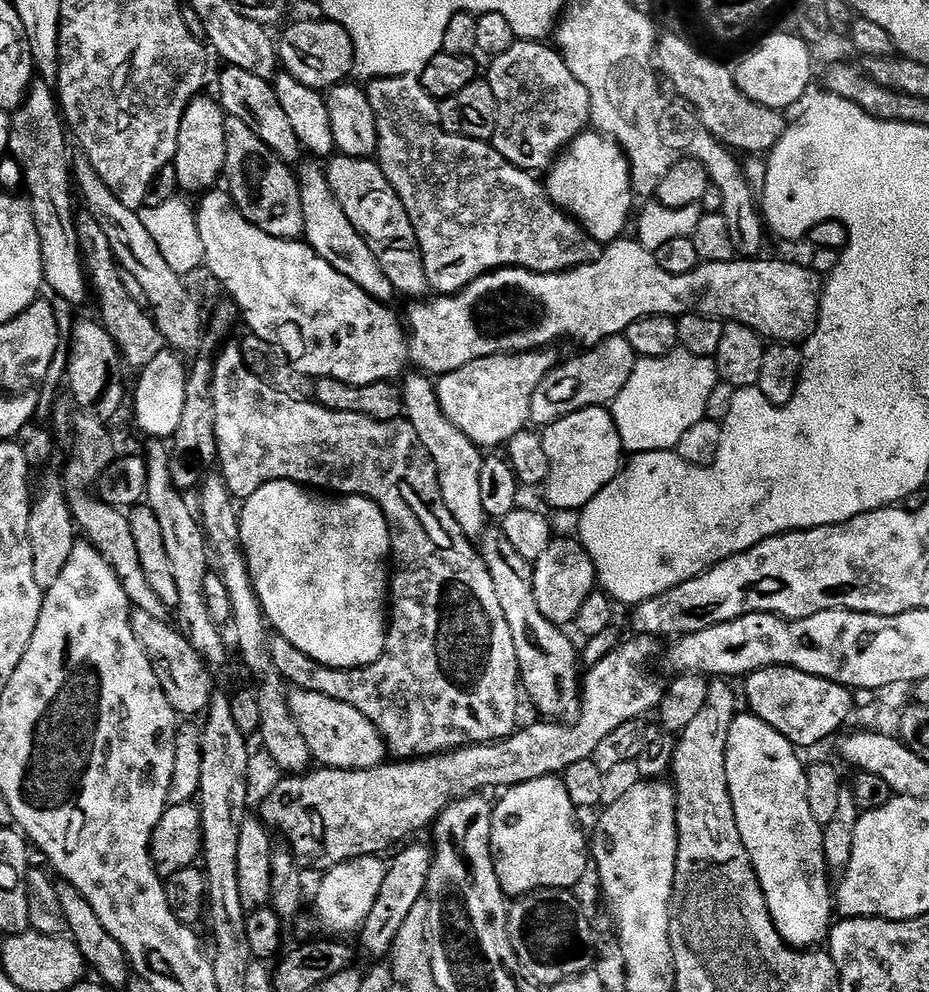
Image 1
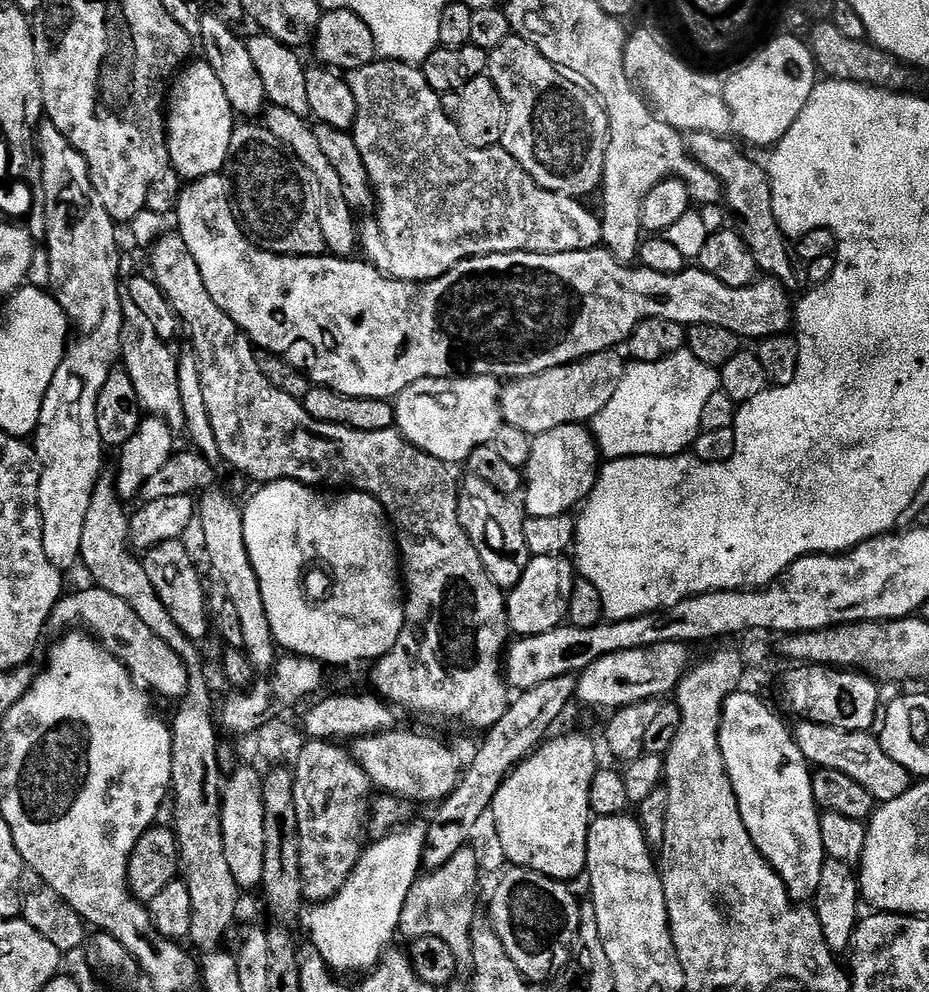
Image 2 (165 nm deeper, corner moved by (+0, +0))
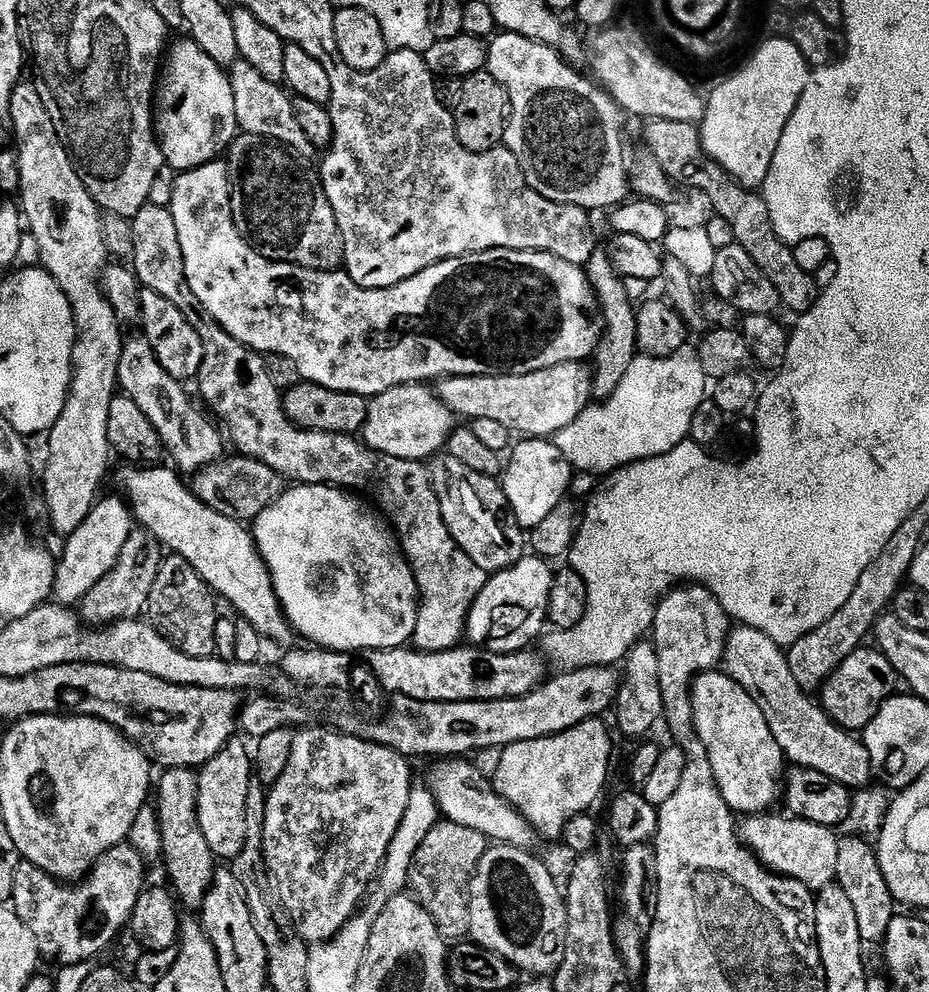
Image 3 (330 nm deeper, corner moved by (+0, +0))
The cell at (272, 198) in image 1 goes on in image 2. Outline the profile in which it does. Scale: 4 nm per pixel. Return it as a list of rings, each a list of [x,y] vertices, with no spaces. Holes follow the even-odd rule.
[[[256,122],[237,123],[230,138],[226,175],[230,181],[231,195],[234,197],[235,211],[243,227],[258,241],[259,247],[276,256],[325,255],[326,238],[322,238],[322,226],[318,222],[320,193],[314,174],[310,174],[307,166],[285,144],[278,142],[278,138],[274,138],[268,128]]]

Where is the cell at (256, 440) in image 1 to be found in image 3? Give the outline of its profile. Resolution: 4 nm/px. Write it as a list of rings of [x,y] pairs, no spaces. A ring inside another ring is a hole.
[[[149,203],[142,206],[142,210],[138,210],[136,216],[131,217],[130,223],[134,234],[134,250],[130,257],[130,264],[135,271],[136,279],[144,288],[154,290],[158,294],[162,294],[162,298],[174,302],[174,306],[178,306],[178,310],[182,310],[182,314],[186,314],[190,326],[194,326],[194,330],[198,330],[198,334],[202,338],[204,361],[198,377],[200,396],[216,411],[215,419],[226,429],[226,436],[231,447],[233,444],[236,447],[233,449],[239,455],[248,456],[251,460],[257,460],[270,466],[270,470],[274,470],[284,477],[285,481],[291,482],[293,485],[331,484],[351,490],[356,494],[363,494],[365,497],[373,496],[377,504],[375,507],[383,513],[392,531],[396,533],[400,548],[408,559],[408,564],[416,579],[416,589],[420,592],[418,622],[414,626],[411,643],[421,652],[445,652],[457,647],[465,639],[472,603],[486,586],[489,573],[484,572],[462,549],[456,546],[454,538],[442,518],[442,506],[438,506],[438,494],[434,494],[434,486],[430,482],[427,467],[419,460],[394,458],[381,452],[375,452],[356,436],[311,432],[290,422],[284,412],[282,392],[270,382],[265,357],[235,340],[221,324],[216,323],[211,316],[205,313],[204,309],[200,307],[198,298],[194,298],[184,273],[182,245],[178,243],[178,225],[174,223],[172,209]]]

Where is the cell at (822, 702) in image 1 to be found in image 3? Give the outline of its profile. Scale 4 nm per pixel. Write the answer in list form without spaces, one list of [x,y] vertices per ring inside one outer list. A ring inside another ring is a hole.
[[[861,646],[834,670],[834,674],[824,684],[822,707],[829,718],[845,732],[859,733],[876,717],[880,707],[892,699],[896,676],[890,662],[879,650],[872,646]]]

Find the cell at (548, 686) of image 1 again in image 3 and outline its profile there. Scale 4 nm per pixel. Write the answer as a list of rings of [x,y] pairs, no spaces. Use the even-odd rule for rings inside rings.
[[[449,454],[433,456],[427,469],[430,474],[430,482],[434,486],[434,494],[438,494],[438,506],[442,506],[442,518],[446,522],[456,546],[462,549],[477,566],[486,573],[495,574],[524,559],[526,555],[526,532],[517,522],[512,507],[508,505],[501,481],[497,477],[470,470],[465,463]]]

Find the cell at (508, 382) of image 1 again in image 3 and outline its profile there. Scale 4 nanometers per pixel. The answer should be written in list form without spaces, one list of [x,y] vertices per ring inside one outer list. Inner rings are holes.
[[[423,383],[400,384],[369,399],[362,440],[387,456],[428,462],[447,445],[453,431],[453,414],[431,387]]]

